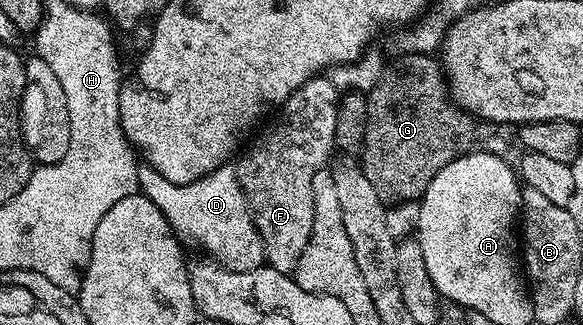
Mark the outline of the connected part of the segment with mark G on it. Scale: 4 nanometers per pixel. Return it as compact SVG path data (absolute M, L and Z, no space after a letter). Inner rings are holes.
M401 53L384 64L376 85L366 94L367 122L365 123L365 143L361 154L361 167L365 171L365 179L373 183L373 191L385 203L391 201L418 202L425 195L429 183L441 171L441 167L449 167L453 159L472 152L476 144L476 118L464 111L460 105L451 100L450 92L445 84L445 74L440 62L429 53Z

